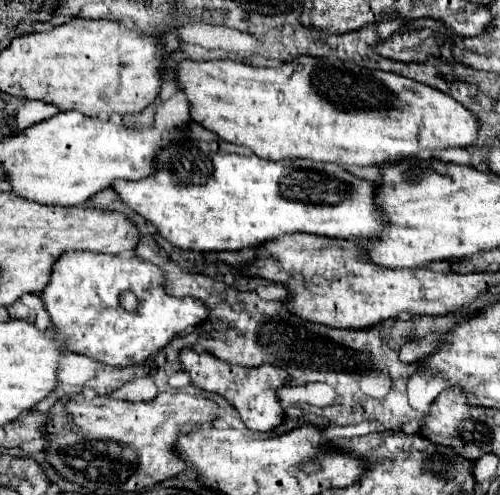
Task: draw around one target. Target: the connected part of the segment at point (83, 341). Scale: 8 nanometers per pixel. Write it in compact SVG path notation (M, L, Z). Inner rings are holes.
M67 252L63 254L57 264L53 266L53 274L49 286L41 294L45 308L51 316L51 322L57 330L57 336L67 344L71 352L79 352L91 356L103 364L111 366L129 366L129 364L143 364L149 356L163 350L179 332L193 332L199 324L203 324L209 316L209 308L197 298L183 298L177 300L165 292L165 274L155 264L135 256L135 254L121 254L121 256L107 256L97 252ZM131 290L139 298L139 308L135 312L125 312L119 304L119 294Z

